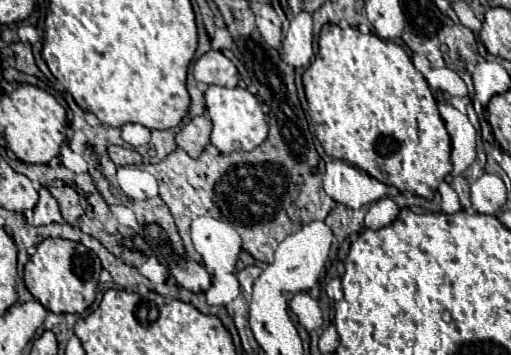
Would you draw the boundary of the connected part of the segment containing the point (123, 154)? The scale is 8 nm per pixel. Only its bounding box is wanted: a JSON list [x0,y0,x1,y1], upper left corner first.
[107,146,143,166]

